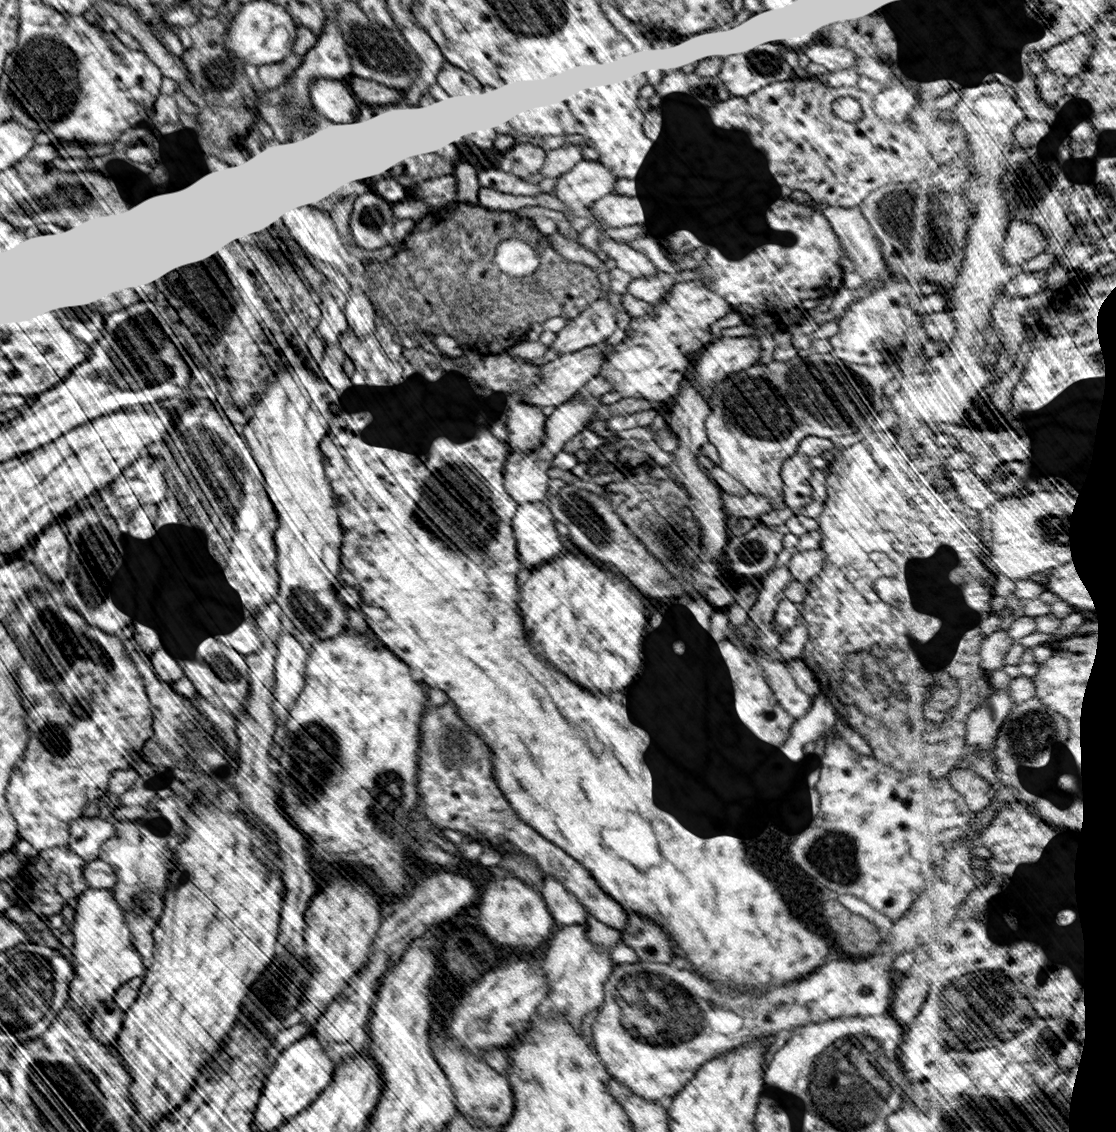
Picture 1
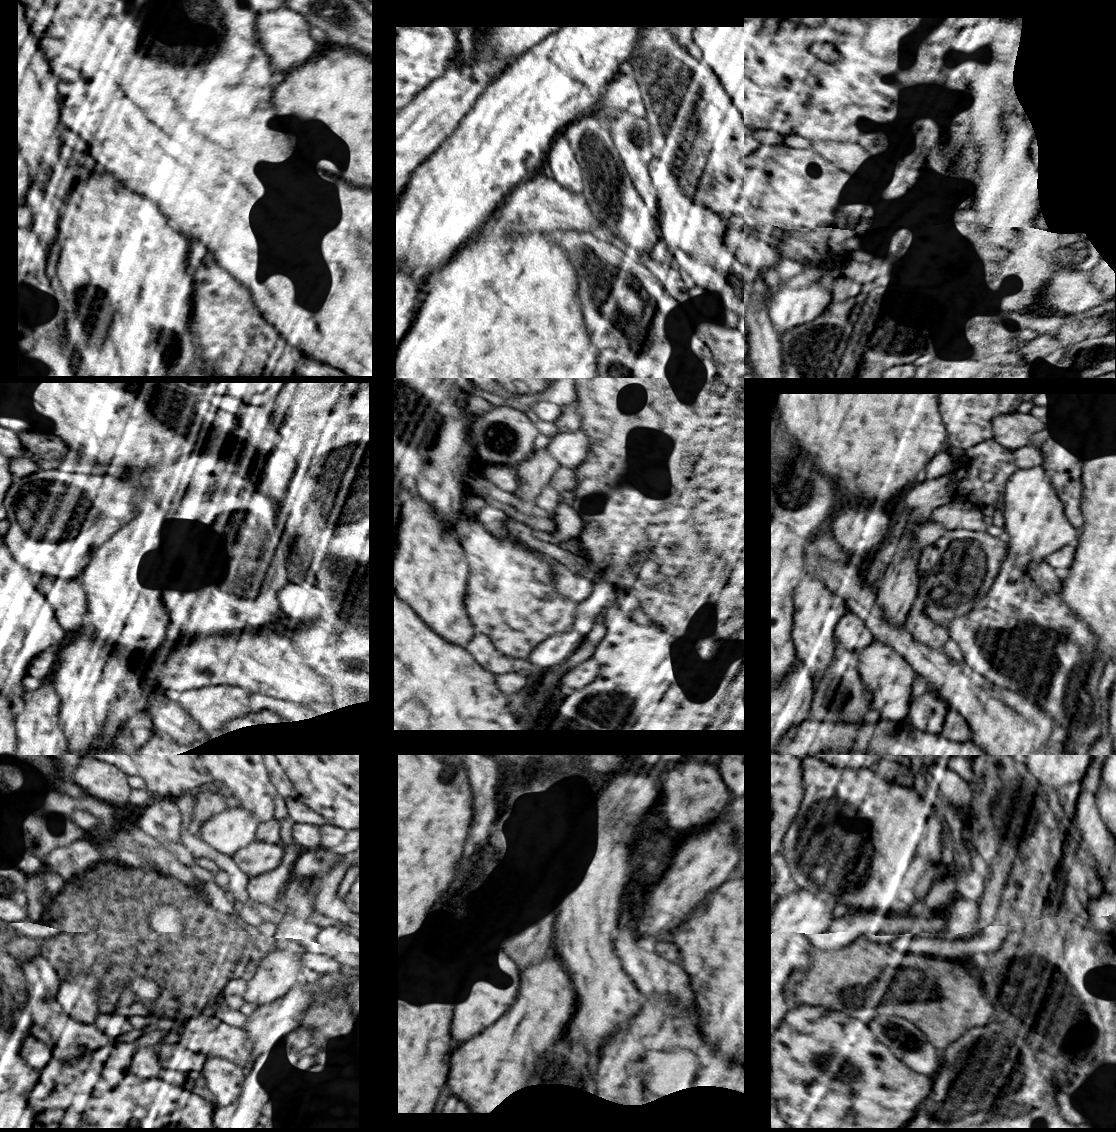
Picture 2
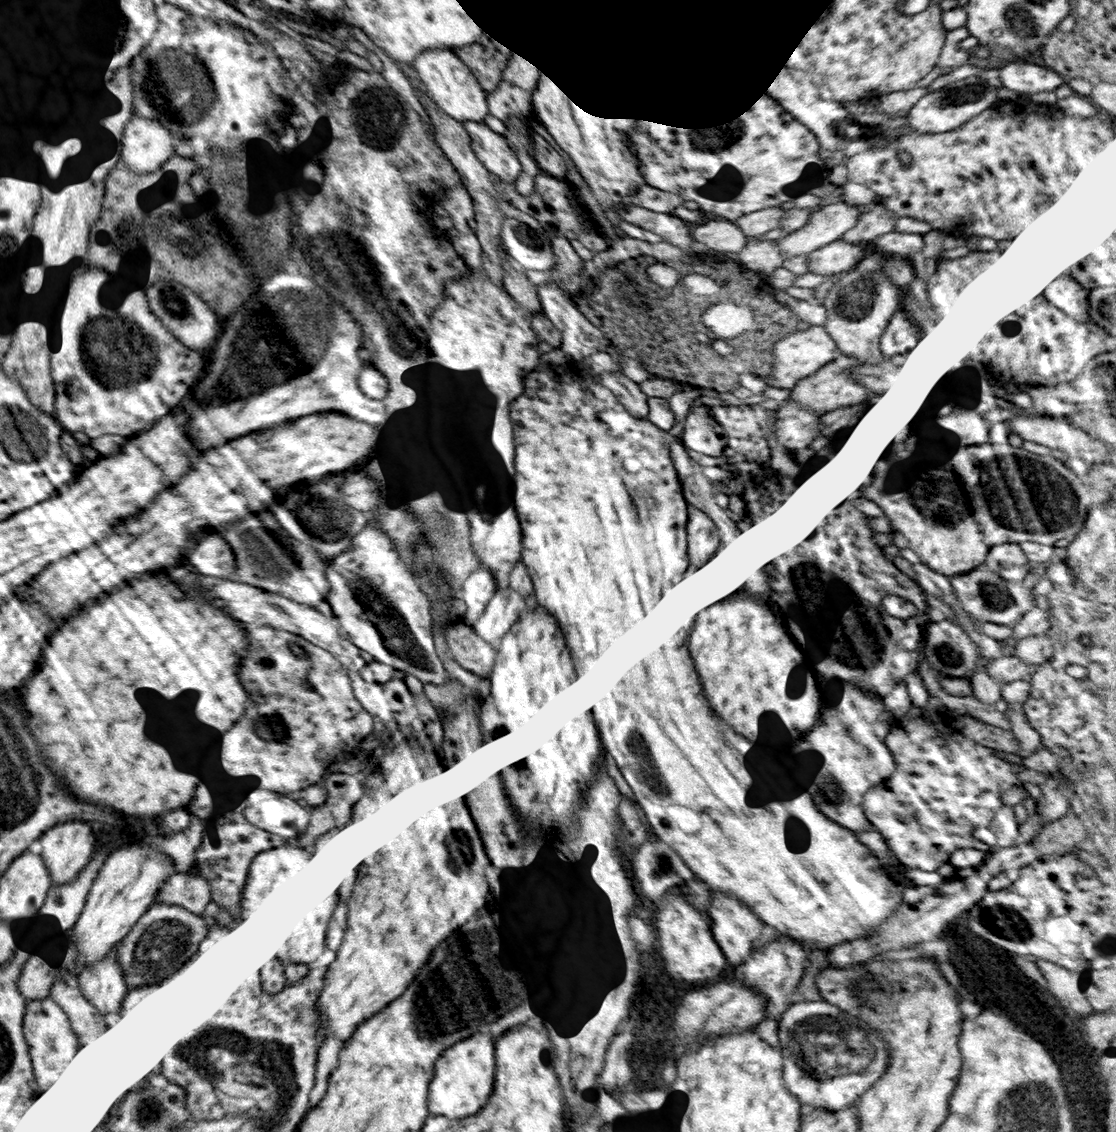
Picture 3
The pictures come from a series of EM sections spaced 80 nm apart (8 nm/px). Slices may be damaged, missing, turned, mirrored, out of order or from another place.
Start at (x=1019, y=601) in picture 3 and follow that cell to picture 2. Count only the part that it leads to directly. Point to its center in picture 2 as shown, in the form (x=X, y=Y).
(x=520, y=380)

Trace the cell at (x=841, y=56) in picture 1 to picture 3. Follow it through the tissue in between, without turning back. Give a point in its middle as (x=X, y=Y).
(x=1028, y=79)

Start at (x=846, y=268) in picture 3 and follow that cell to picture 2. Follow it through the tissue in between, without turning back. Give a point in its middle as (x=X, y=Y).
(x=256, y=859)

